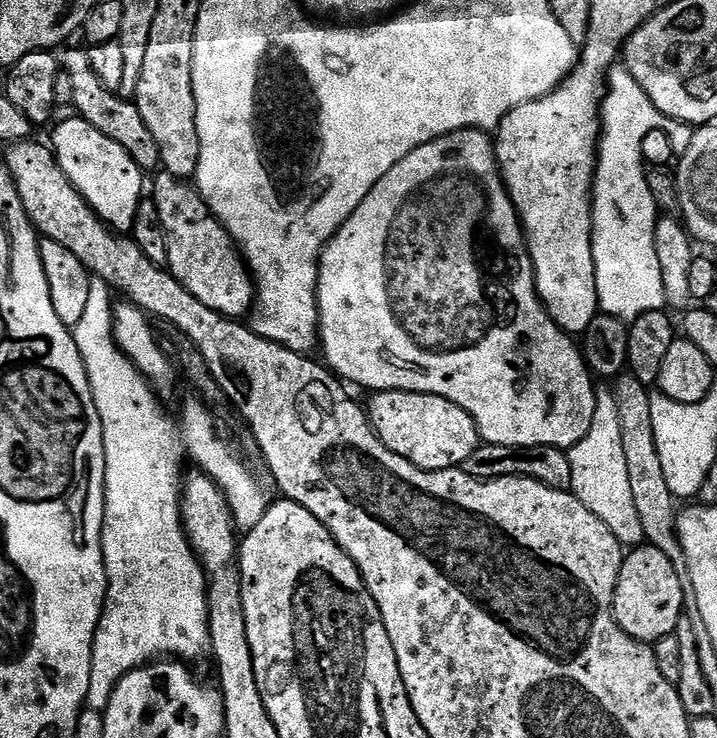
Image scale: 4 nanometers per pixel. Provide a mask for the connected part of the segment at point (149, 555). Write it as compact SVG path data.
M93 278L90 282L90 299L86 302L86 310L82 318L74 326L76 345L78 346L84 365L88 370L90 386L94 394L94 402L98 406L98 414L102 418L104 427L104 445L106 446L106 462L108 463L108 487L106 489L106 519L104 522L104 565L108 571L108 599L104 602L104 613L100 619L100 625L94 638L94 654L92 655L92 677L90 678L90 690L88 691L87 707L95 712L103 712L107 708L112 691L118 686L118 682L126 674L130 674L135 668L143 668L145 664L159 661L161 658L188 658L184 656L200 656L210 648L210 633L208 631L208 585L206 573L192 547L188 542L188 533L184 531L184 521L180 514L180 501L182 499L182 477L184 472L184 448L192 455L196 464L201 464L203 471L211 476L219 484L222 491L228 495L228 505L232 507L232 517L236 520L237 529L247 530L258 526L262 522L262 514L266 514L270 503L270 496L264 493L262 485L256 481L256 476L232 453L232 448L216 433L216 420L213 409L208 404L193 398L184 408L184 425L179 428L170 417L164 413L161 397L157 395L151 384L145 380L144 375L136 368L135 364L124 355L124 351L116 345L114 335L114 299L110 291L110 285L106 281Z

